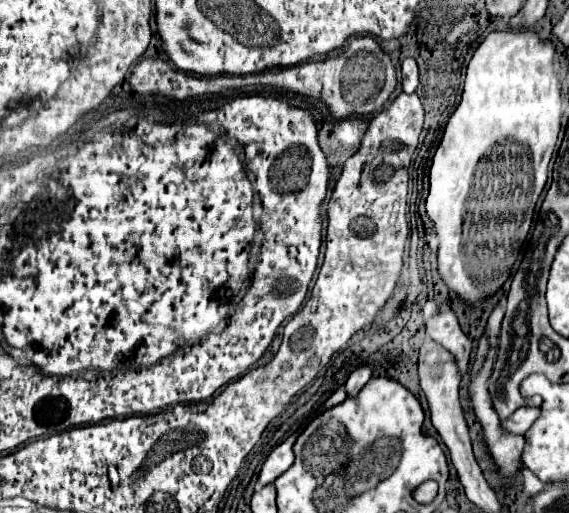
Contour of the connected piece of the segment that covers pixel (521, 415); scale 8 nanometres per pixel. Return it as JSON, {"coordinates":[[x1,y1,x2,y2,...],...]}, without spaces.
{"coordinates":[[519,408,509,420,503,420,501,426,507,428,507,432,517,432,517,434,525,434,533,422,539,418,539,408]]}

